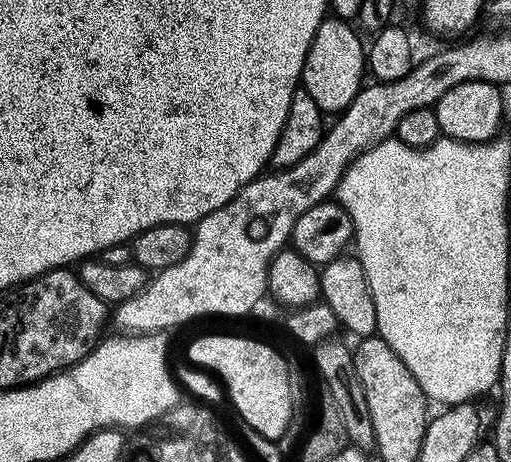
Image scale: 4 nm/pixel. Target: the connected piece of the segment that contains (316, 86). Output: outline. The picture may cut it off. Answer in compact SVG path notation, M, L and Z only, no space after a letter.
M323 19L317 26L317 34L303 63L302 91L307 92L325 114L344 112L365 84L365 44L359 41L360 33L350 26L346 19Z

